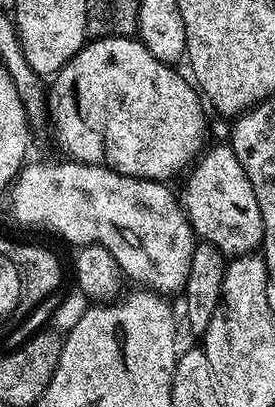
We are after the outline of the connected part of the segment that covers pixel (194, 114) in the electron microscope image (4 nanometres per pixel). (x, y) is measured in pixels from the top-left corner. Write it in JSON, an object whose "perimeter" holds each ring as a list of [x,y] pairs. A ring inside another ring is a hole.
{"perimeter":[[[133,36],[90,39],[57,71],[50,83],[53,85],[47,88],[49,120],[53,123],[58,146],[69,155],[66,157],[70,161],[100,164],[120,176],[134,176],[140,180],[165,182],[180,168],[188,169],[206,143],[205,114],[201,110],[203,100],[188,79],[185,81],[173,71],[177,70],[159,62],[159,58],[155,58],[155,54],[151,54],[151,50],[147,50],[147,46]]]}

